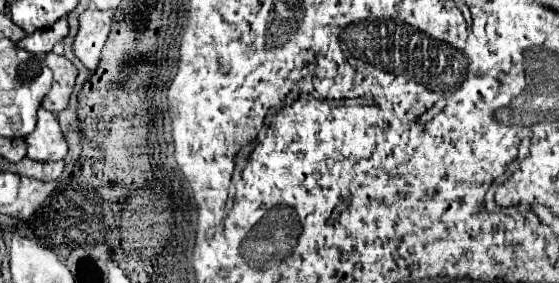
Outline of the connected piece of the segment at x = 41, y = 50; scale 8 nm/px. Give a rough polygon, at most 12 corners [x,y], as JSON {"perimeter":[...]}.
{"perimeter":[[68,20],[36,30],[18,42],[32,54],[48,54],[68,34]]}

